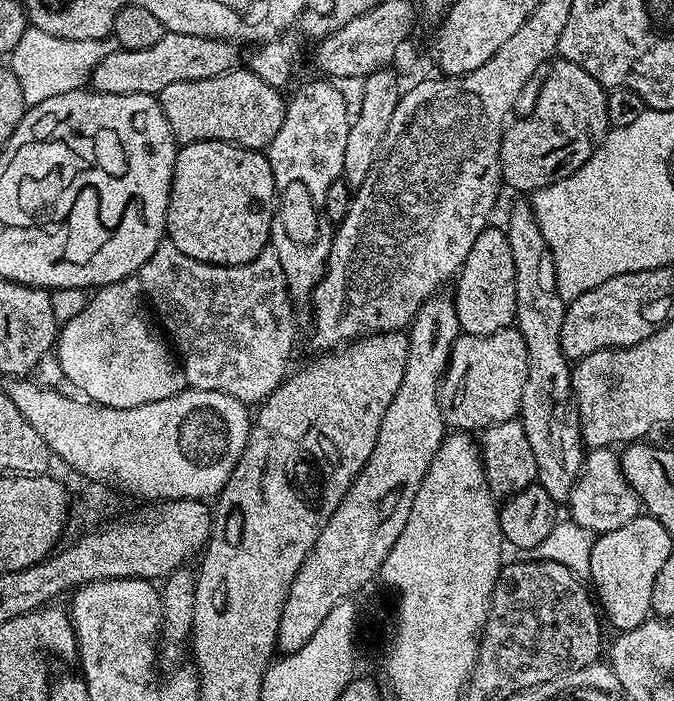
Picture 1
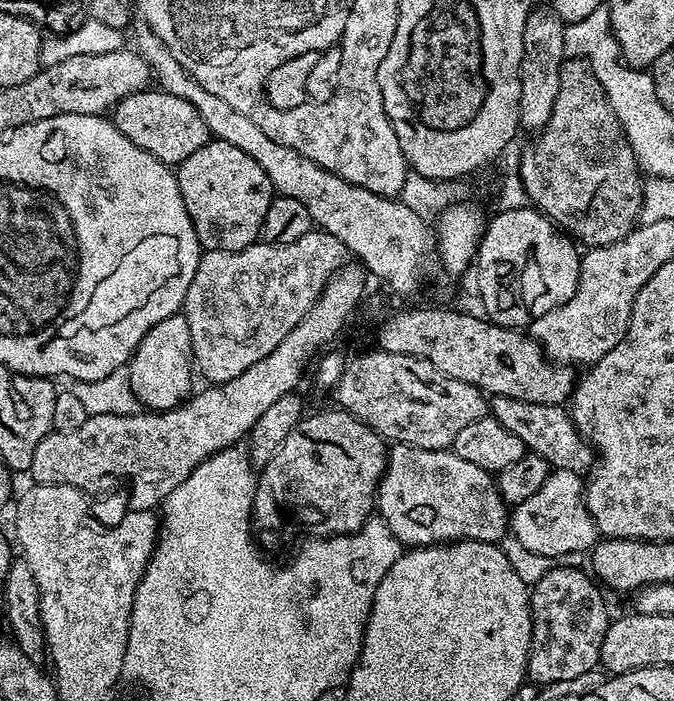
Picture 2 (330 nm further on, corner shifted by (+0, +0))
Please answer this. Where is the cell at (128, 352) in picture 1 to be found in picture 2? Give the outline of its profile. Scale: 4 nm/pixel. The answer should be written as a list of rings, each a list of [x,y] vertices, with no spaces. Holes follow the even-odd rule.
[[[184,315],[162,318],[158,326],[149,330],[146,338],[142,338],[140,345],[134,350],[126,371],[136,399],[145,409],[169,412],[171,408],[179,408],[193,391],[192,372],[194,376],[190,326],[186,326]]]

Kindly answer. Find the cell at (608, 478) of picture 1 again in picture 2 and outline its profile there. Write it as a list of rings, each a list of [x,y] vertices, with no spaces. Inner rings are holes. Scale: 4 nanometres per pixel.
[[[561,468],[549,471],[537,492],[511,509],[510,532],[522,546],[534,550],[534,554],[559,558],[572,556],[575,552],[587,553],[597,543],[598,533],[584,505],[581,473]]]

